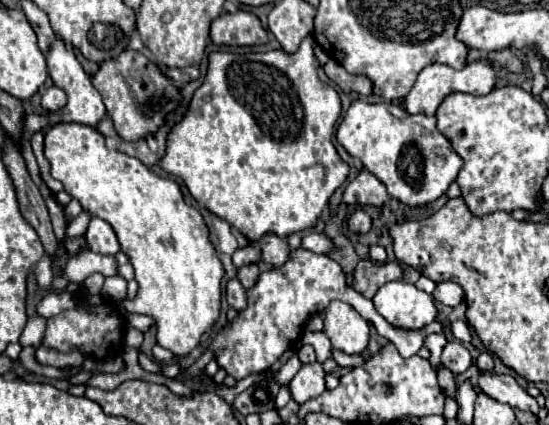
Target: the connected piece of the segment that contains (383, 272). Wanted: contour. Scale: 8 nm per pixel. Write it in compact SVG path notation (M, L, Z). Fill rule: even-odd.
M363 259L357 263L353 273L353 289L359 291L363 297L373 299L377 289L389 281L399 281L403 275L403 269L395 261L385 263L373 263L369 259Z

